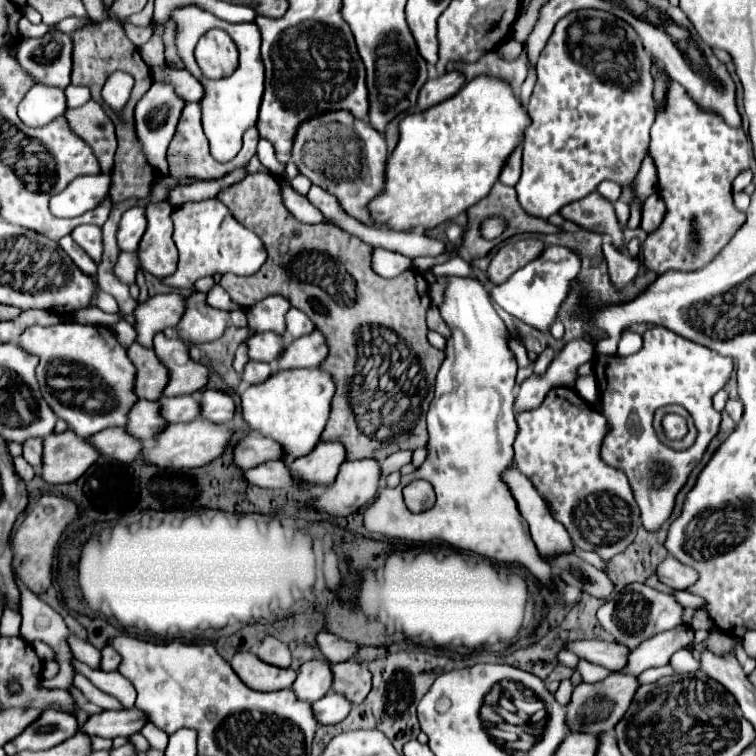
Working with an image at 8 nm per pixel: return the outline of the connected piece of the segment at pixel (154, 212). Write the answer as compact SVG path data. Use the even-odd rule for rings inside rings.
M168 202L146 206L148 230L138 252L142 270L150 272L158 280L174 274L178 264L178 250L172 240L172 212L174 208Z

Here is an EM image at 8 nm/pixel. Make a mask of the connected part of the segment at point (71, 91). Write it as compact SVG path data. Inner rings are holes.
M70 84L66 90L66 98L68 98L68 108L76 108L76 106L82 106L90 100L90 90L84 86L74 86Z

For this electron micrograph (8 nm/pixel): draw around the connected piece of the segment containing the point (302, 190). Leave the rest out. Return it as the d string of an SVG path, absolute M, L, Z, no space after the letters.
M298 174L296 178L292 178L292 180L290 180L290 186L292 186L298 194L306 196L306 194L308 194L308 190L310 190L310 186L312 186L312 182L310 182L304 174Z

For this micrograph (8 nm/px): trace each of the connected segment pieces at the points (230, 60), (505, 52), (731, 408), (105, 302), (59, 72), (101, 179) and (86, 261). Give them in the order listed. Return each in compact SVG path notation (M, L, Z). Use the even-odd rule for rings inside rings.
M210 30L196 46L196 60L208 78L226 78L236 68L238 50L226 32Z
M512 38L512 40L504 42L504 44L498 48L498 52L500 52L504 58L518 58L520 48L522 48L522 44L520 44L520 42L516 42L516 40Z
M729 399L725 406L725 411L737 423L741 420L744 411L743 404L740 400Z
M102 290L96 294L94 304L96 304L100 310L104 310L104 312L112 312L112 314L118 312L118 304L116 304L116 300L114 300L110 294L102 292Z
M50 30L42 38L22 40L18 62L40 84L66 88L72 72L72 38L60 30Z
M110 174L80 176L68 184L66 190L56 194L50 200L50 210L58 218L82 216L88 210L94 210L110 196Z
M64 236L58 244L62 246L62 250L74 260L74 264L76 264L84 274L88 274L90 278L92 278L92 276L96 278L96 262L72 240L72 236Z

